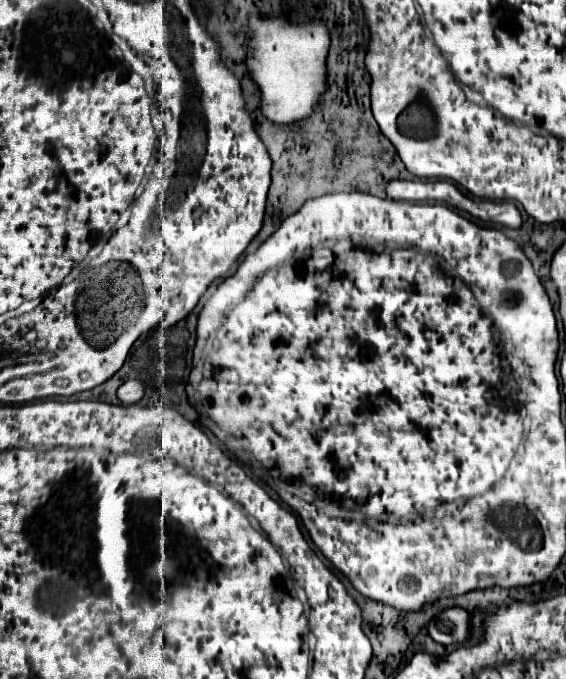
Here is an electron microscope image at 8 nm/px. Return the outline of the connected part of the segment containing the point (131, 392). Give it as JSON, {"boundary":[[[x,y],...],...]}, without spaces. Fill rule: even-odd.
{"boundary":[[[129,379],[125,381],[119,389],[117,389],[117,399],[123,403],[123,405],[133,405],[137,403],[139,399],[143,397],[143,385],[135,379]]]}

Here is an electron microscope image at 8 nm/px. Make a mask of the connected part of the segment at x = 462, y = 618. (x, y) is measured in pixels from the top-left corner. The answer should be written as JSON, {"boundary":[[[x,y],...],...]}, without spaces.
{"boundary":[[[453,607],[441,611],[431,623],[429,623],[429,635],[441,643],[441,645],[455,645],[469,639],[469,613],[465,609]]]}

